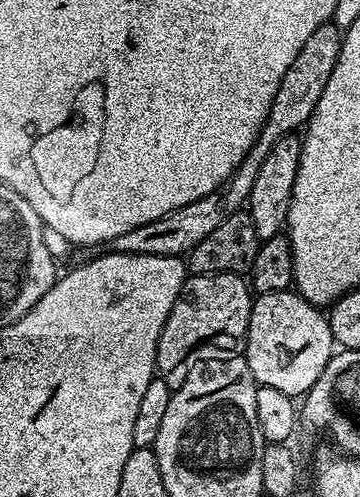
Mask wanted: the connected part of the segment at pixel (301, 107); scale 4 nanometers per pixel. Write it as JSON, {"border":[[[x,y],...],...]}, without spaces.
{"border":[[[334,22],[323,23],[305,41],[301,53],[293,65],[281,77],[281,85],[277,89],[277,97],[273,97],[273,105],[269,105],[269,117],[265,117],[265,125],[257,137],[257,141],[245,153],[241,165],[233,169],[231,176],[221,184],[213,193],[205,197],[197,197],[197,201],[189,201],[181,209],[161,217],[157,221],[149,221],[149,225],[137,225],[137,229],[129,229],[129,233],[121,233],[121,237],[112,239],[109,247],[117,253],[129,253],[130,255],[177,255],[186,256],[221,221],[233,217],[233,213],[244,210],[247,205],[249,193],[253,193],[253,184],[257,181],[257,172],[260,171],[265,157],[281,141],[281,137],[296,134],[300,129],[306,128],[307,122],[311,120],[313,109],[317,109],[317,101],[321,101],[321,92],[325,90],[325,84],[329,82],[329,76],[333,74],[333,65],[337,65],[337,57],[341,53],[343,44],[343,31],[334,27]]]}

